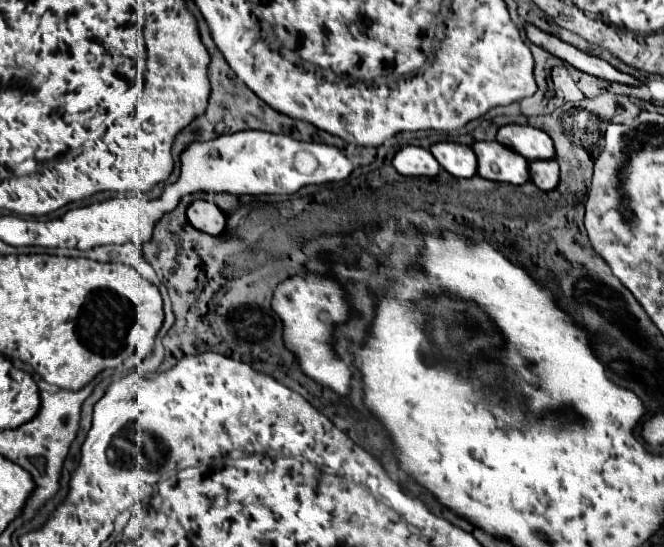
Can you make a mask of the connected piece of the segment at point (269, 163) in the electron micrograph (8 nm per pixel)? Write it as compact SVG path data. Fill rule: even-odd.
M237 131L211 141L193 141L181 153L181 173L173 185L163 189L163 195L151 201L151 233L157 217L175 209L179 199L195 191L225 191L233 195L291 195L311 183L343 181L353 171L351 159L335 145L305 143L289 135L265 131Z

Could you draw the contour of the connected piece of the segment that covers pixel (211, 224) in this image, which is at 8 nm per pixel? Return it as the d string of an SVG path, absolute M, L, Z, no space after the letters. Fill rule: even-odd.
M193 201L187 209L187 219L193 227L209 235L223 233L227 223L227 215L211 201Z

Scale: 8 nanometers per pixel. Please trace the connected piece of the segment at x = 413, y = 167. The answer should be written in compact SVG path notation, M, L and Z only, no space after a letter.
M405 145L403 149L399 149L393 157L393 167L407 177L435 177L441 171L431 151L415 145Z

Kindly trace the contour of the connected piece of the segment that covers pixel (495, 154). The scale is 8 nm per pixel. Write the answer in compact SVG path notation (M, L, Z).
M475 141L473 151L479 161L479 175L491 181L521 185L529 179L529 163L525 157L497 141Z

